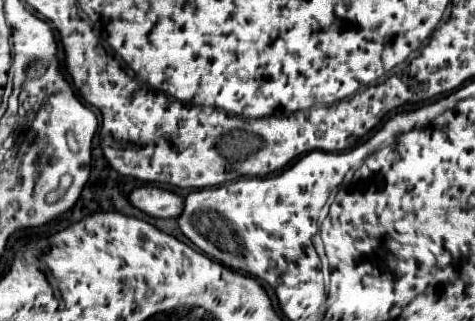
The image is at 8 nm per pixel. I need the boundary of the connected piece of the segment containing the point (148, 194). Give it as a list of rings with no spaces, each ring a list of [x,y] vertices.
[[[139,186],[131,190],[129,202],[153,218],[177,218],[183,210],[183,198],[157,186]]]

